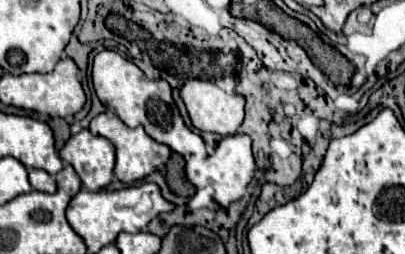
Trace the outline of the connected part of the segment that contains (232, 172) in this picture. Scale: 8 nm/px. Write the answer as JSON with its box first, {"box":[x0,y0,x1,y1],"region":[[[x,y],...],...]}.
{"box":[186,134,256,208],"region":[[[248,134],[226,136],[218,142],[216,152],[212,156],[206,156],[204,160],[190,160],[186,164],[188,180],[196,188],[214,186],[214,192],[216,192],[214,200],[224,208],[228,208],[232,202],[236,202],[244,196],[246,186],[254,178],[254,170],[256,170],[256,162],[254,162],[254,156],[252,156],[252,140],[250,140]]]}

